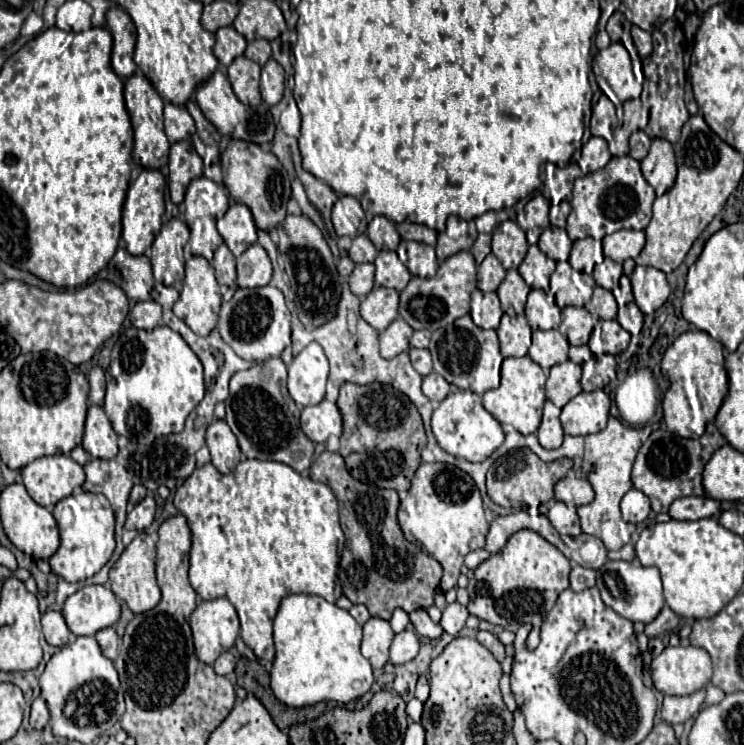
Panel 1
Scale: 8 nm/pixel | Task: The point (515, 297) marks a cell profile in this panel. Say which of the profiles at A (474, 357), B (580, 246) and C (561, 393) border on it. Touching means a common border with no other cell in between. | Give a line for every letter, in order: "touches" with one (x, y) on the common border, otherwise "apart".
A: apart
B: apart
C: apart

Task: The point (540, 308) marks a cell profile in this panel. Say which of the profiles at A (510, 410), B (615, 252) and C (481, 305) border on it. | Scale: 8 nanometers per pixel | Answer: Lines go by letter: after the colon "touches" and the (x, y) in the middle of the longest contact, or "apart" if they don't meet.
A: apart
B: apart
C: apart

